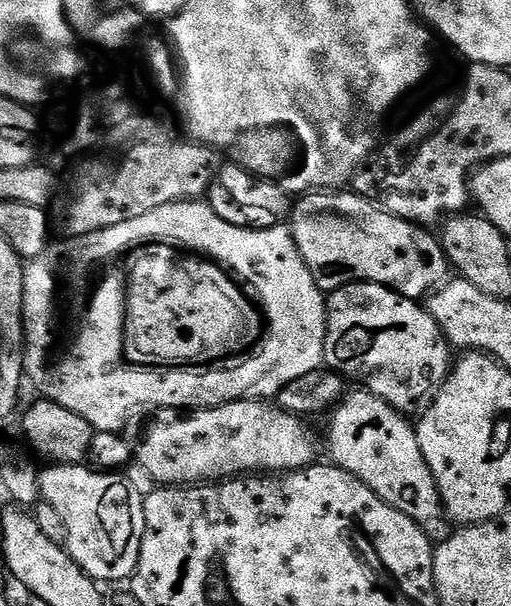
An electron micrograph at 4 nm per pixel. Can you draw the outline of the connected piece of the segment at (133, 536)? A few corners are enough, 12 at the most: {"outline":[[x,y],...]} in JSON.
{"outline":[[48,465],[39,498],[97,584],[131,580],[143,498],[116,473]]}

